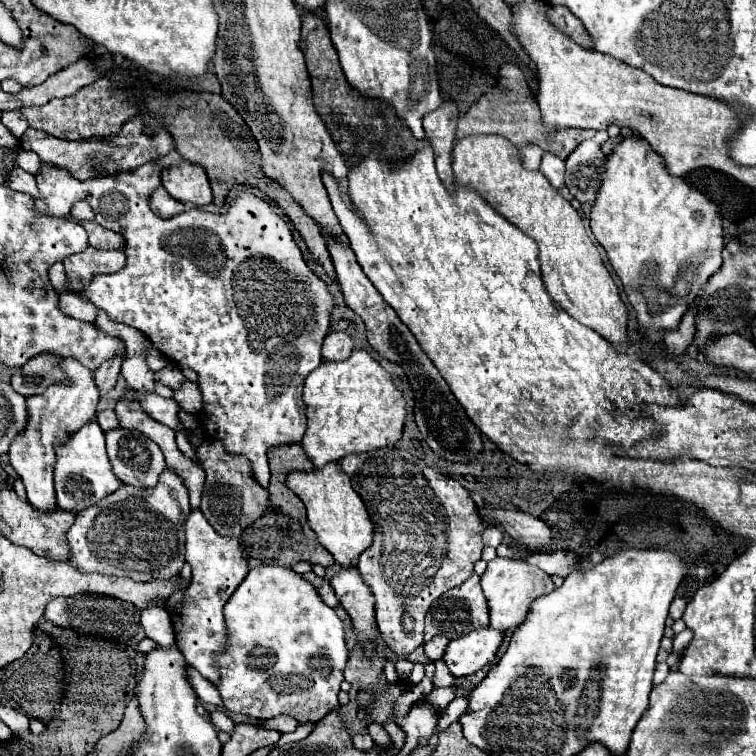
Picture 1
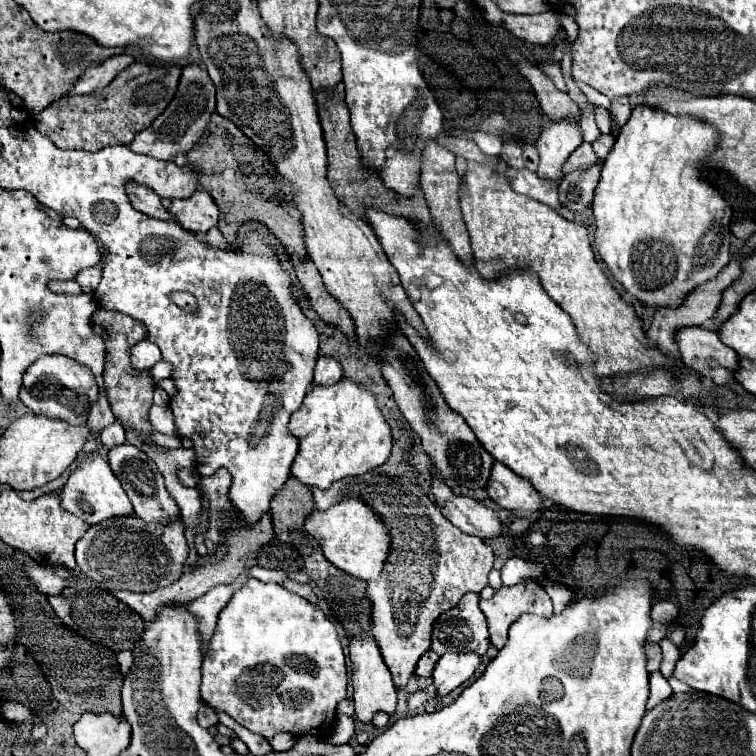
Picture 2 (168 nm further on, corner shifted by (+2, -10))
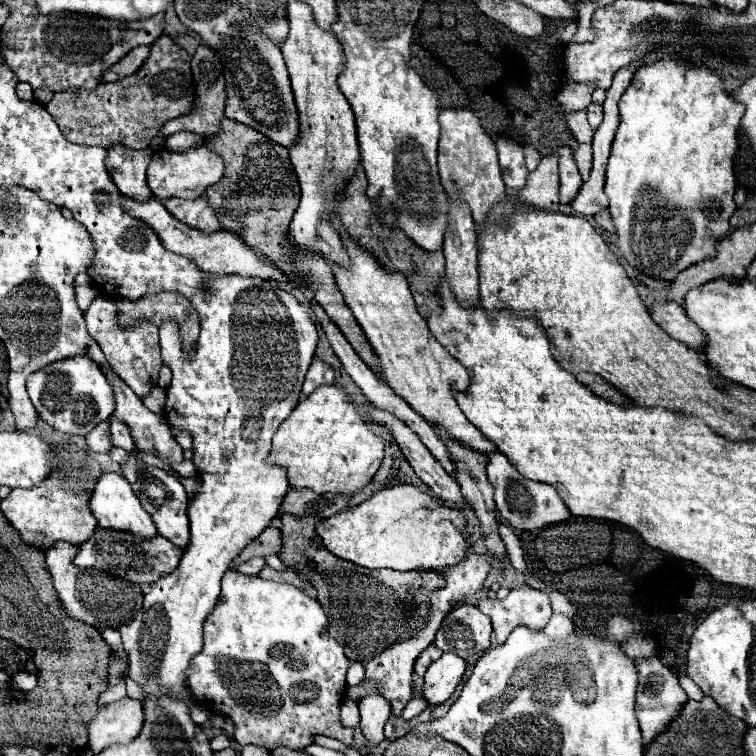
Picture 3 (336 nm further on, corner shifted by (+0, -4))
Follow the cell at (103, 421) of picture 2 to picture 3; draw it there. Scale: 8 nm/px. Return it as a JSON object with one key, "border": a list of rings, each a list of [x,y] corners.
{"border":[[[104,420],[102,424],[98,424],[98,428],[90,430],[86,434],[86,444],[92,452],[108,452],[112,448],[110,442],[110,422]]]}

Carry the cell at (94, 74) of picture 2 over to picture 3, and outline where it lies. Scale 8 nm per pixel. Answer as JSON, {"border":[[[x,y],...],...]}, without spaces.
{"border":[[[138,46],[138,48],[130,50],[122,60],[118,60],[116,64],[112,64],[102,74],[102,80],[104,82],[114,82],[114,80],[120,80],[124,76],[134,74],[142,66],[142,62],[148,58],[148,52],[150,52],[150,46]]]}

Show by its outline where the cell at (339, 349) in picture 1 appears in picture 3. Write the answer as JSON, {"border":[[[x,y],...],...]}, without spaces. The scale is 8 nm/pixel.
{"border":[[[314,358],[308,374],[306,374],[306,380],[304,380],[304,388],[302,388],[302,394],[312,394],[318,386],[322,384],[334,384],[334,370],[330,364],[322,362],[320,358]]]}

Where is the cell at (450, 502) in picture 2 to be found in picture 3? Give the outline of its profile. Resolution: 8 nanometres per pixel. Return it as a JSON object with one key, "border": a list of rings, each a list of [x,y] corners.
{"border":[[[372,408],[370,414],[374,422],[380,422],[390,428],[406,460],[438,500],[446,504],[454,504],[456,508],[464,508],[468,504],[468,500],[460,492],[460,484],[450,474],[444,472],[440,462],[428,452],[428,448],[424,448],[420,438],[402,420],[398,420],[394,414],[384,412],[380,408]]]}

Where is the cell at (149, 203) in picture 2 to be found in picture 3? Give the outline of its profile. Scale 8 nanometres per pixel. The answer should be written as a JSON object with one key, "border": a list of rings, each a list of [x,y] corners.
{"border":[[[124,146],[108,148],[106,168],[118,186],[118,190],[138,202],[148,202],[154,198],[148,182],[146,182],[146,168],[152,158],[152,150],[132,150]]]}

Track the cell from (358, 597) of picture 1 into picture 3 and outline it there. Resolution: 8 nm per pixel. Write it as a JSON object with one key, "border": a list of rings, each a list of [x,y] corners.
{"border":[[[370,692],[358,702],[362,716],[362,734],[368,742],[378,744],[384,740],[384,724],[392,714],[390,702],[380,692]]]}

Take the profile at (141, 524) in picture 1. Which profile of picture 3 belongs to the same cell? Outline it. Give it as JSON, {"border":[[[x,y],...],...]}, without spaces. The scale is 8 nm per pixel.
{"border":[[[98,528],[90,540],[80,544],[78,556],[74,558],[74,564],[80,568],[94,568],[102,566],[104,572],[110,572],[114,576],[120,576],[122,580],[130,580],[134,584],[154,584],[162,576],[168,576],[178,568],[178,562],[182,558],[184,550],[176,544],[170,544],[170,540],[162,536],[154,538],[140,538],[122,530],[112,528]]]}

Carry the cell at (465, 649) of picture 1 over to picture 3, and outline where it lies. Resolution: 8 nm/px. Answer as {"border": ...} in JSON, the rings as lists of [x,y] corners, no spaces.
{"border":[[[444,652],[438,662],[428,668],[424,674],[424,692],[422,696],[428,704],[442,704],[452,696],[466,672],[466,660],[454,652]]]}

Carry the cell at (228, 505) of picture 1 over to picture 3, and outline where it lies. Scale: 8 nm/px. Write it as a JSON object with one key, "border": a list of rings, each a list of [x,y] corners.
{"border":[[[270,526],[270,528],[266,528],[256,540],[252,540],[252,542],[232,560],[230,568],[234,570],[240,562],[246,562],[246,560],[250,560],[250,558],[254,558],[254,556],[270,556],[270,554],[276,554],[276,552],[280,550],[280,546],[282,546],[280,530],[274,528],[274,526]]]}

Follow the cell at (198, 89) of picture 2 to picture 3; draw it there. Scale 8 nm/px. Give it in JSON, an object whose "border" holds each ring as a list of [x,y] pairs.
{"border":[[[200,44],[196,54],[192,56],[190,68],[192,68],[192,78],[198,78],[196,80],[196,100],[194,100],[192,110],[188,114],[182,114],[174,120],[168,120],[160,128],[158,134],[162,138],[168,138],[168,136],[172,136],[174,132],[180,132],[180,130],[188,130],[188,132],[194,132],[194,134],[200,134],[200,136],[210,136],[210,134],[216,134],[220,130],[220,120],[224,118],[224,104],[226,104],[222,64],[218,62],[218,58],[214,56],[214,52],[208,46]]]}

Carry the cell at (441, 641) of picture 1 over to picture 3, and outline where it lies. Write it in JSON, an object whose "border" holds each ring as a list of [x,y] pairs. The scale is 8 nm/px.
{"border":[[[430,644],[430,646],[418,656],[418,660],[416,660],[416,666],[414,666],[416,674],[418,674],[418,676],[424,676],[426,670],[428,670],[428,666],[430,666],[434,660],[438,660],[440,656],[442,656],[442,652],[440,652],[434,644]]]}

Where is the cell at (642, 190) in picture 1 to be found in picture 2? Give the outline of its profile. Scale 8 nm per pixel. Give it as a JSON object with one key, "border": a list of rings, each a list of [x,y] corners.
{"border":[[[638,104],[638,106],[632,108],[630,120],[620,130],[620,134],[616,136],[614,148],[606,156],[606,162],[604,162],[602,172],[600,172],[600,182],[598,182],[596,192],[594,192],[594,204],[592,204],[592,212],[594,212],[594,218],[596,218],[596,246],[598,246],[600,258],[606,262],[608,270],[612,272],[612,276],[634,298],[638,298],[644,304],[650,304],[654,308],[680,304],[680,300],[686,294],[690,294],[698,284],[712,280],[728,264],[728,260],[730,260],[730,218],[732,218],[732,208],[728,206],[728,202],[720,196],[720,192],[716,188],[712,188],[706,180],[700,178],[702,162],[718,148],[718,142],[720,142],[720,134],[708,122],[702,122],[702,120],[692,118],[692,116],[674,116],[674,114],[668,114],[668,112],[664,112],[664,110],[656,108],[656,106]]]}

